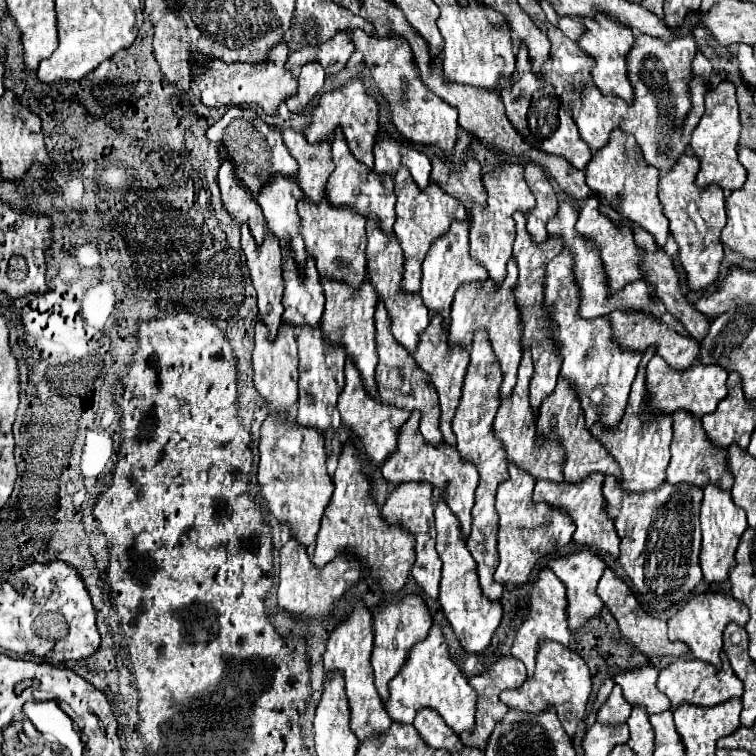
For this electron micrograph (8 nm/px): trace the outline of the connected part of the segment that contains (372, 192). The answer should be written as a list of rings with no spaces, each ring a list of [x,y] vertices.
[[[336,129],[334,141],[332,141],[332,159],[334,159],[334,173],[330,175],[330,181],[326,185],[326,201],[332,207],[348,207],[354,213],[360,213],[362,217],[376,217],[378,225],[382,229],[382,233],[394,235],[394,221],[396,221],[396,213],[394,213],[394,181],[390,177],[378,177],[376,173],[372,173],[364,163],[356,161],[354,155],[350,153],[346,139],[342,135],[340,129]]]

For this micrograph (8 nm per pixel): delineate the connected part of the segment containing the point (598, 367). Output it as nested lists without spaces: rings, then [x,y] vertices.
[[[566,249],[546,265],[544,309],[548,311],[550,343],[556,345],[558,355],[562,357],[560,377],[572,385],[580,399],[582,411],[586,415],[586,429],[592,429],[596,423],[602,423],[604,429],[618,427],[624,417],[630,385],[636,377],[642,355],[616,349],[610,343],[612,331],[606,317],[586,321],[578,315],[578,287],[572,279],[572,255],[566,253]]]

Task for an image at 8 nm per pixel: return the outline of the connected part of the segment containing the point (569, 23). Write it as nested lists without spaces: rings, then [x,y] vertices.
[[[558,17],[558,27],[560,27],[560,31],[562,31],[564,35],[568,35],[568,37],[574,39],[574,41],[580,39],[582,29],[584,29],[582,21],[578,21],[578,19],[570,19],[570,17]]]

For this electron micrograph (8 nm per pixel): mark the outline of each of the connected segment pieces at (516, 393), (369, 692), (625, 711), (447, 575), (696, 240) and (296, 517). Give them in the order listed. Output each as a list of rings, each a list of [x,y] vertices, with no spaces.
[[[524,351],[524,357],[520,361],[518,369],[518,381],[512,391],[510,399],[504,399],[500,403],[500,409],[494,419],[494,435],[496,439],[502,441],[506,459],[508,463],[514,463],[518,469],[524,469],[530,473],[536,481],[546,479],[546,481],[564,481],[562,477],[562,449],[558,447],[556,439],[538,439],[536,435],[536,415],[532,413],[530,401],[528,401],[528,381],[532,377],[532,359],[530,351]]]
[[[358,603],[354,613],[334,629],[334,633],[330,635],[330,639],[326,643],[326,653],[324,653],[324,675],[326,675],[326,679],[334,671],[340,671],[344,675],[346,699],[350,705],[350,727],[360,741],[380,737],[392,725],[392,719],[388,717],[386,707],[382,707],[382,701],[380,701],[376,687],[374,687],[374,673],[370,667],[372,641],[374,641],[372,615],[364,603]]]
[[[614,685],[610,697],[606,699],[606,705],[602,705],[598,709],[596,721],[604,723],[604,725],[626,723],[626,717],[630,717],[630,709],[632,709],[632,705],[626,703],[626,699],[622,697],[622,687]]]
[[[444,501],[438,503],[436,507],[436,531],[438,531],[438,541],[436,541],[436,551],[442,559],[442,579],[440,579],[440,605],[444,609],[444,615],[448,623],[452,625],[452,631],[464,651],[468,653],[482,653],[500,621],[502,621],[502,605],[500,603],[490,603],[480,589],[478,577],[476,577],[476,563],[466,549],[466,541],[458,533],[458,519],[454,513],[450,513],[448,505]]]
[[[682,153],[678,165],[674,165],[660,179],[660,203],[664,207],[664,215],[670,221],[670,233],[678,243],[678,259],[682,269],[686,271],[688,287],[692,291],[700,291],[716,283],[720,275],[720,263],[724,259],[724,249],[720,243],[720,231],[726,225],[724,213],[724,193],[720,187],[712,185],[708,189],[696,187],[694,179],[700,169],[700,163],[694,155]]]
[[[268,417],[260,429],[260,469],[258,483],[260,495],[268,505],[268,511],[290,529],[290,535],[306,549],[316,545],[316,535],[320,529],[320,519],[326,505],[330,503],[334,483],[326,473],[326,453],[324,435],[318,429],[308,429],[302,425],[290,425],[290,421],[280,421]]]

